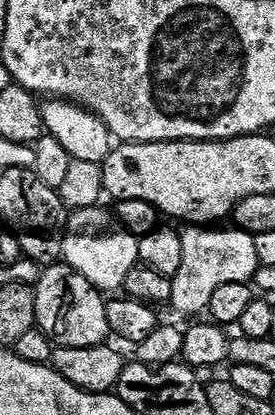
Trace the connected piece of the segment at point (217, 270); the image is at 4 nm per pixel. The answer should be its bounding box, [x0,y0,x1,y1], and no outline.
[170,226,259,316]

